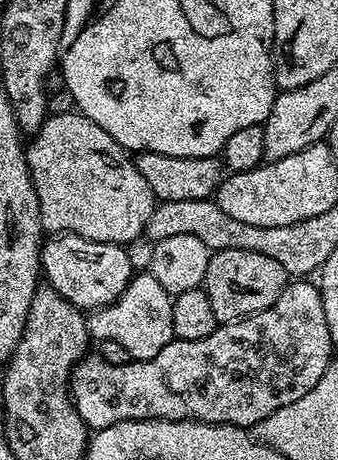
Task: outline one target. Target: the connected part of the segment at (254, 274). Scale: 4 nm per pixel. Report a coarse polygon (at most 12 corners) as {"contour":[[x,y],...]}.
{"contour":[[255,250],[209,257],[218,325],[270,308],[290,280]]}

